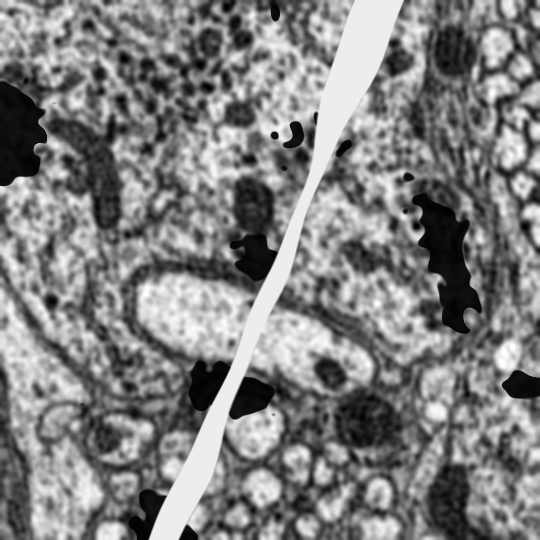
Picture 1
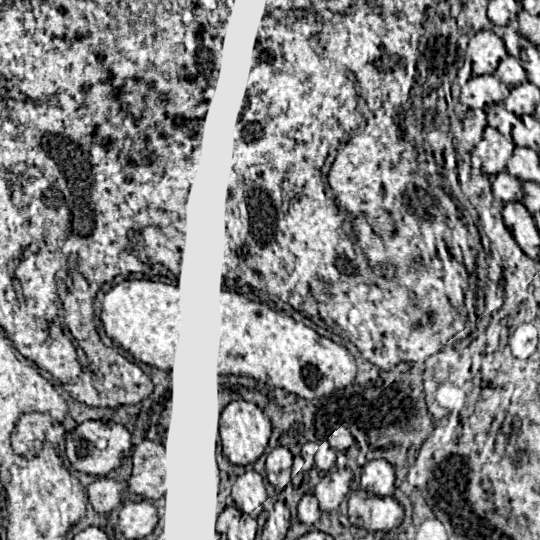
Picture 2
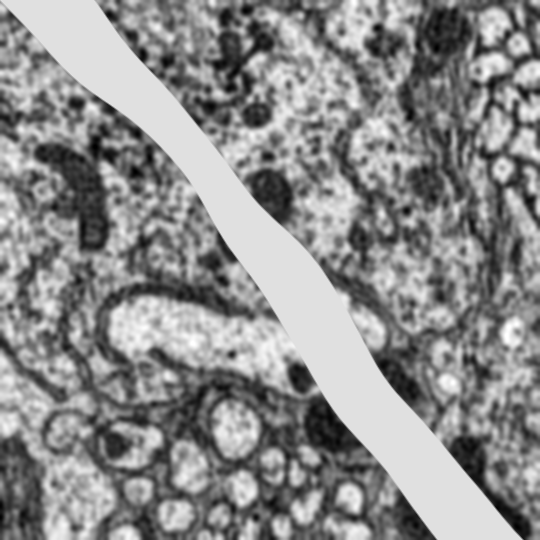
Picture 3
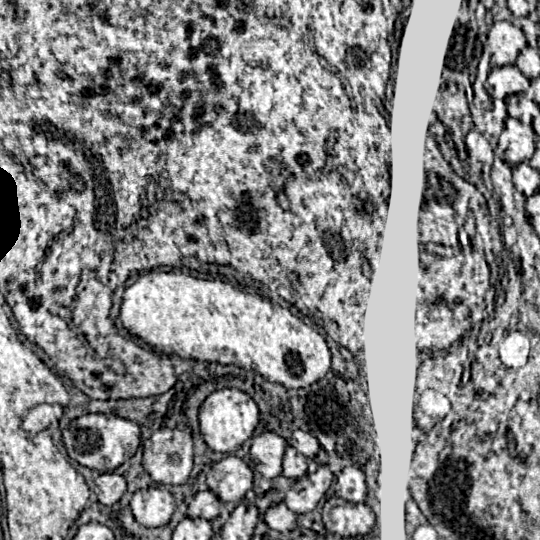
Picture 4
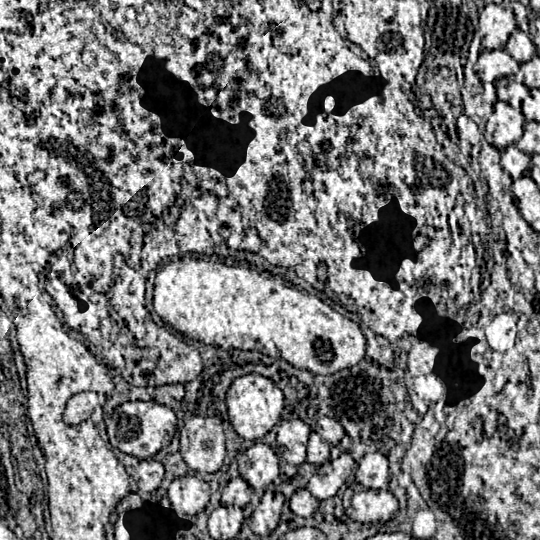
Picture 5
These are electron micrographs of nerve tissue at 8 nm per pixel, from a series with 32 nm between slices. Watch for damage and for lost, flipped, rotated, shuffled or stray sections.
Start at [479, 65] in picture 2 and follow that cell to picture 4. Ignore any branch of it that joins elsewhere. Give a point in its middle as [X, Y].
[506, 41]

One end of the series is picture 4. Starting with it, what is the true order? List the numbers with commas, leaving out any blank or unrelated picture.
4, 5, 1, 3, 2

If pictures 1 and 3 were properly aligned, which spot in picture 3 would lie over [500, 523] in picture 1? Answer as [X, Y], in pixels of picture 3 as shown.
[520, 490]

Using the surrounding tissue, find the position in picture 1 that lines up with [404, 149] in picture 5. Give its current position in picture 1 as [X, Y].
[401, 168]

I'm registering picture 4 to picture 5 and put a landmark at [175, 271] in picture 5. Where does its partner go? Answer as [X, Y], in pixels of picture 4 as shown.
[145, 284]

